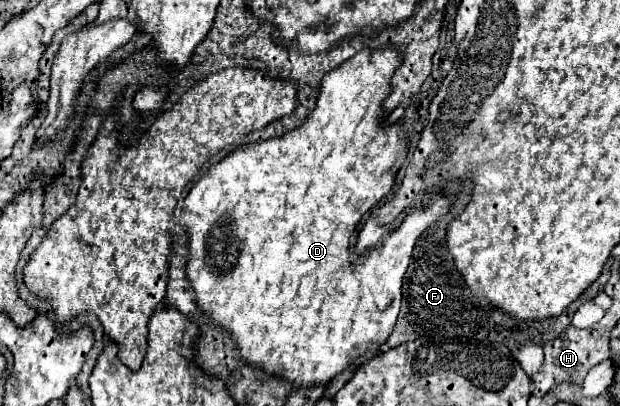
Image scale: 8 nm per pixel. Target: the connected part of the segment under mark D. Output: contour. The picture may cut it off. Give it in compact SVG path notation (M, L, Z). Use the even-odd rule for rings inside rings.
M386 46L382 50L368 50L368 48L360 50L350 60L342 62L338 68L330 70L324 76L316 108L314 108L314 112L310 114L310 118L302 126L298 126L292 132L286 132L280 138L272 138L272 140L240 146L230 156L226 156L222 162L212 166L192 186L188 196L178 202L178 206L174 210L174 222L178 222L178 224L184 222L184 228L186 228L186 234L188 234L186 278L188 278L190 286L194 288L198 310L204 312L220 328L228 330L230 338L238 346L240 360L244 360L250 368L258 368L258 370L264 370L266 374L278 376L284 382L292 384L294 388L300 388L300 390L310 390L314 386L326 386L336 374L340 374L348 366L366 364L366 362L356 362L356 360L360 356L368 354L372 350L372 346L374 346L374 356L378 356L378 350L388 340L388 336L392 334L396 318L398 318L398 312L400 312L400 300L402 300L400 288L402 288L402 278L404 278L404 274L408 270L408 264L410 264L410 258L412 258L412 250L414 250L420 234L432 224L432 220L440 220L448 212L448 208L452 204L450 198L430 196L428 204L424 208L414 208L403 220L399 228L391 232L380 246L374 247L374 250L369 251L364 258L354 258L354 242L356 242L356 236L358 236L360 222L374 208L374 204L382 202L386 198L386 192L392 190L396 172L400 170L402 162L408 156L406 134L400 130L398 124L392 124L390 128L384 128L384 118L382 118L382 108L380 108L382 100L390 92L392 72L398 66L400 66L400 56L398 56L398 50L394 46ZM214 230L220 230L220 240L214 238Z

